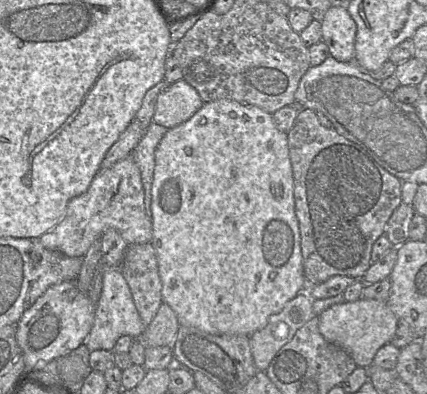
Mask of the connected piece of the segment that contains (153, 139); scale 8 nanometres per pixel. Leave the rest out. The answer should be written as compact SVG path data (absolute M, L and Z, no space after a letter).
M151 122L144 136L141 138L131 154L131 157L138 165L141 173L141 180L145 194L145 210L146 214L150 218L152 218L152 194L150 189L152 189L152 182L154 177L155 151L159 142L168 130L169 129L164 126L156 124L155 122Z

